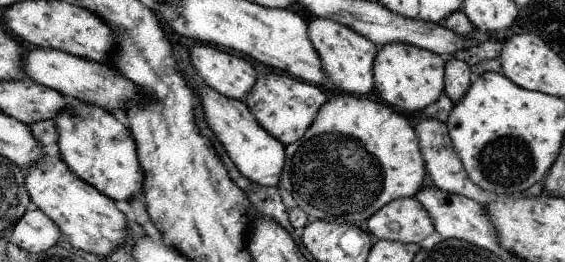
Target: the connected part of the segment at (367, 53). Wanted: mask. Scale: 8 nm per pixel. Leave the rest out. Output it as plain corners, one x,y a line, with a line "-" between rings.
321,17
308,20
308,35
321,59
323,70
328,76
327,80
342,92
359,97
364,97
374,88
373,67
379,49
374,42
348,26

